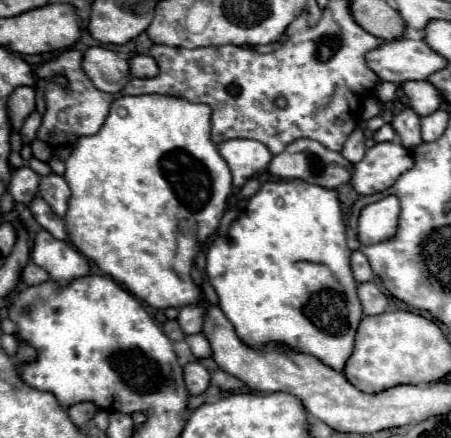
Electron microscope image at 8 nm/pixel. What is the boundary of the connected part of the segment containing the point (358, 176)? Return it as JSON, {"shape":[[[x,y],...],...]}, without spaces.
{"shape":[[[375,143],[367,149],[363,161],[355,163],[351,185],[359,195],[381,193],[411,167],[413,157],[401,143]]]}

